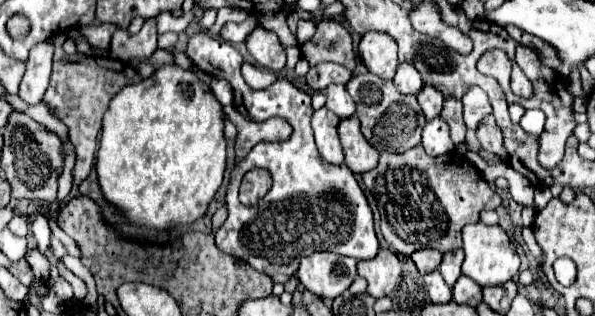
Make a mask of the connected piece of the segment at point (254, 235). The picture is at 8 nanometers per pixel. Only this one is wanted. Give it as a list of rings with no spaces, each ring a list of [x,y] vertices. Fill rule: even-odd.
[[[198,32],[190,38],[186,54],[192,64],[196,64],[204,74],[222,76],[230,82],[234,90],[234,108],[242,116],[254,122],[282,116],[294,128],[290,140],[260,142],[238,166],[234,166],[226,192],[228,218],[216,232],[216,246],[224,254],[252,264],[252,268],[268,274],[274,282],[282,284],[290,280],[292,274],[296,274],[300,260],[304,256],[310,256],[312,252],[330,250],[334,254],[352,256],[356,260],[374,258],[378,254],[378,238],[374,232],[372,210],[350,168],[328,164],[320,156],[310,128],[310,116],[314,112],[310,96],[298,90],[286,78],[278,78],[272,86],[264,90],[252,90],[240,74],[242,56],[238,54],[238,50],[224,40],[210,38],[206,32]],[[254,166],[270,170],[274,184],[266,198],[258,202],[258,206],[248,208],[240,204],[238,188],[242,176]]]

